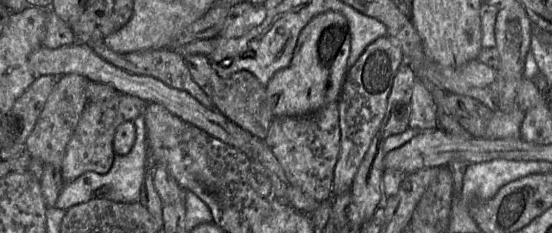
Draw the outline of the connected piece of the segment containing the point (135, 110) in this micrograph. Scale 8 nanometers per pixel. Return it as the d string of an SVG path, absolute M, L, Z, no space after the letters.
M120 92L103 102L87 102L66 147L61 168L64 185L73 182L87 171L107 173L116 155L113 140L117 127L125 121L143 117L147 105L148 102L141 98Z

